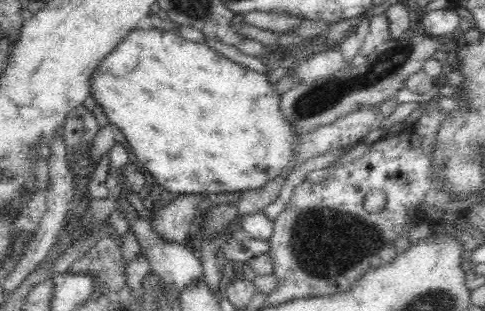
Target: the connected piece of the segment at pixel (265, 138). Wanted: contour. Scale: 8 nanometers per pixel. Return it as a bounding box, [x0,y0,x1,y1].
[91,28,304,196]

